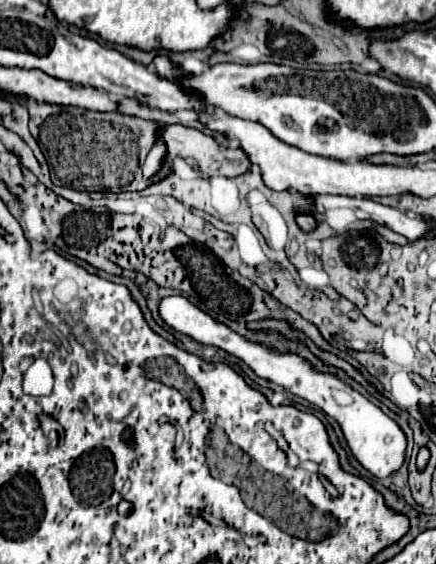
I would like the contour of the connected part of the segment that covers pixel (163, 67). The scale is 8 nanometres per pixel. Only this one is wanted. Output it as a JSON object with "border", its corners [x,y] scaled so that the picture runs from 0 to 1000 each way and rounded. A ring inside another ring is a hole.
{"border":[[[358,101],[353,112],[358,112],[358,119],[362,119],[362,133],[367,133],[367,137],[404,137],[404,133],[417,129],[417,122],[399,122],[394,112],[390,112],[381,101]]]}

